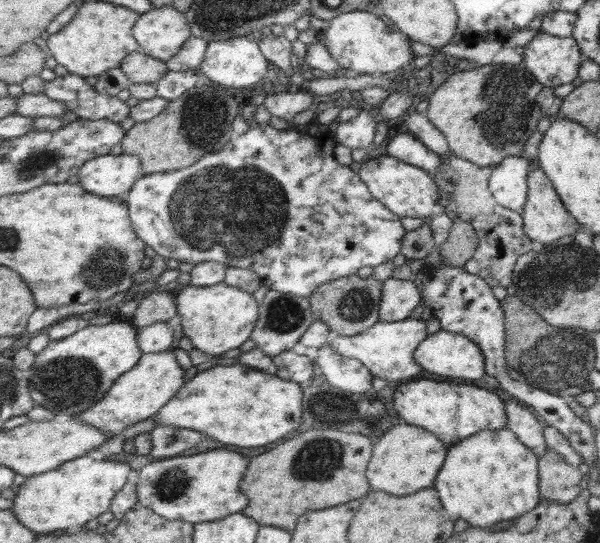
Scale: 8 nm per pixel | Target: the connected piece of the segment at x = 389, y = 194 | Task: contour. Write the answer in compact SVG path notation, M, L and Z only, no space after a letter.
M385 151L385 154L379 158L371 159L363 164L360 175L369 185L372 193L403 218L411 216L429 221L439 211L438 204L441 200L439 186L433 179L433 173L423 167L405 162Z

